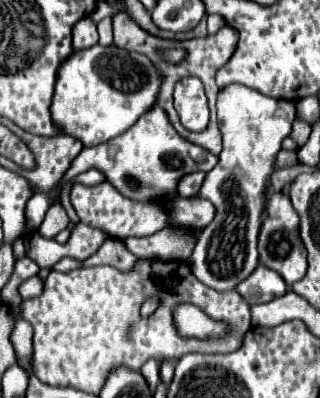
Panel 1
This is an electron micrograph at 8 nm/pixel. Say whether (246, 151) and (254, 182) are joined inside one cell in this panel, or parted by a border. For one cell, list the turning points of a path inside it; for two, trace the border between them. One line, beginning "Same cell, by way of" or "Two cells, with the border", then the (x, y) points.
Same cell, by way of (245, 166)

